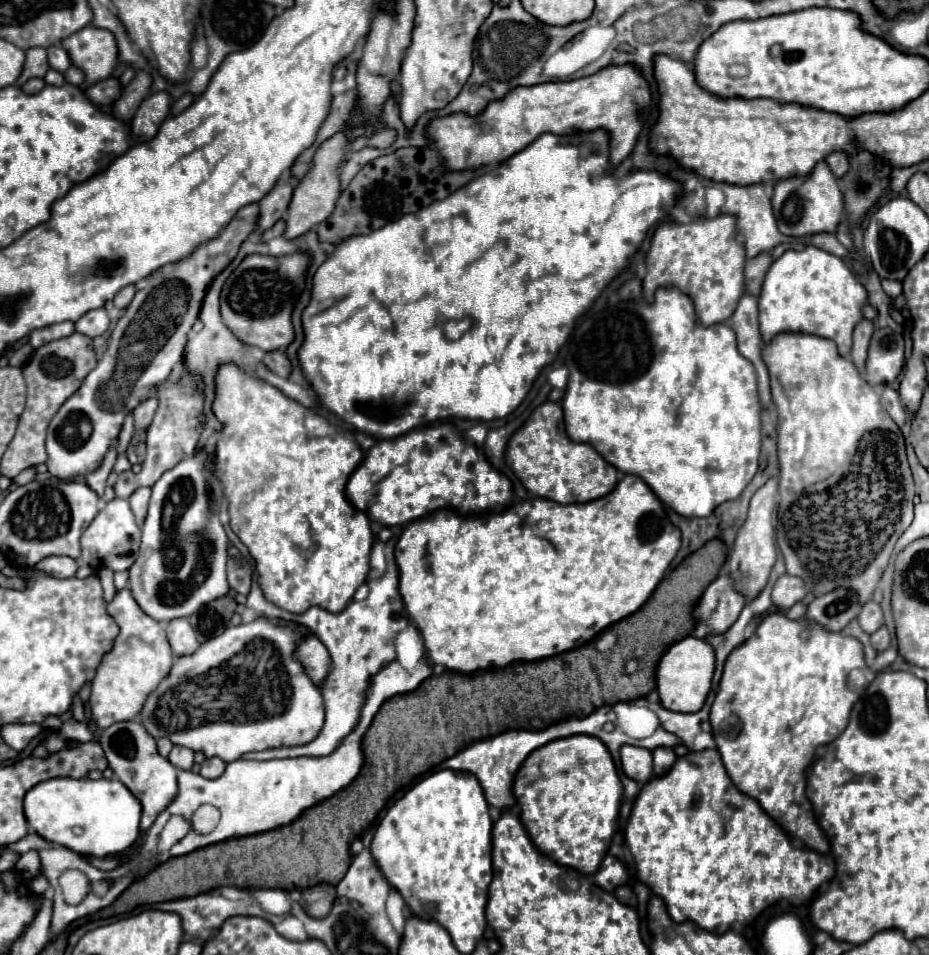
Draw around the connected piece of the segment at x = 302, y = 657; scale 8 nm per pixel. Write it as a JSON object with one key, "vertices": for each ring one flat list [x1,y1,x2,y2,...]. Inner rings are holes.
{"vertices":[[305,636,305,640,299,644,295,654,297,654,297,660,303,664,307,676,317,686,321,686,331,670,331,658,323,642,315,636]]}

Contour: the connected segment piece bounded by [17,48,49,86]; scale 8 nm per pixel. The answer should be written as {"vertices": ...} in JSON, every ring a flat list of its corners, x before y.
{"vertices":[[29,48,27,52,27,60,25,60,25,68,23,68,23,74,19,76,17,84,21,86,23,82,27,82,29,78,43,78,45,76,45,70,49,70,49,64,47,64,47,50,45,48]]}

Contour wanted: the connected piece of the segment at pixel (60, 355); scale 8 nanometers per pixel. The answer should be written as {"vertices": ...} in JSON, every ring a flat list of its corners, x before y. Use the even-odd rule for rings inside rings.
{"vertices":[[75,332,69,338,59,338,57,342,47,342,45,346,37,348,31,360,23,366,23,376,27,382,27,406,21,414,15,438,11,440,7,452,1,460,1,474,7,478,15,478,29,466,43,464,47,460,45,454,45,434,49,428,51,418,63,406,63,402,75,394,83,382,83,378,93,370,97,364,93,344,87,336]]}

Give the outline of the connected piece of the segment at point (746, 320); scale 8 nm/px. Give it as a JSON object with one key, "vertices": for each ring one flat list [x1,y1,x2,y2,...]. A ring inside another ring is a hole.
{"vertices":[[743,294,733,316,731,316,731,322,733,322,731,328,737,334,739,352,755,366,761,404,763,404,763,408,769,408,771,392,769,392,769,374,767,374,767,368,761,360,761,334,759,334,759,322,757,322,757,298]]}

